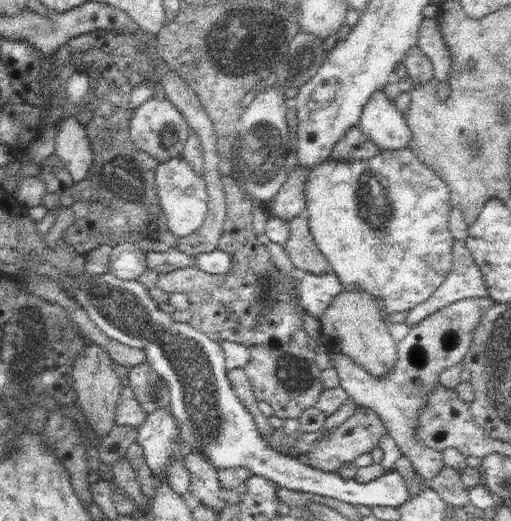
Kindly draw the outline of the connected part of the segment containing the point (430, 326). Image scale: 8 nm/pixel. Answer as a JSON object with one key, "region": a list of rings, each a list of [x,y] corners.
{"region":[[[489,296],[467,298],[467,300],[449,304],[443,310],[427,316],[419,324],[411,326],[411,330],[407,332],[407,338],[397,342],[395,368],[385,376],[373,376],[373,374],[365,372],[351,358],[343,356],[339,352],[333,354],[331,366],[339,374],[341,388],[349,394],[349,398],[357,406],[371,408],[379,416],[379,420],[387,428],[387,434],[399,446],[399,452],[403,454],[403,458],[407,458],[411,462],[415,474],[419,474],[427,482],[433,480],[437,476],[437,472],[441,472],[445,462],[441,458],[441,452],[437,452],[417,440],[415,432],[419,426],[419,412],[421,412],[421,408],[427,406],[429,396],[439,386],[439,382],[437,382],[439,374],[445,368],[463,362],[463,356],[467,354],[467,350],[471,346],[471,338],[477,328],[477,322],[491,306],[493,306],[493,300]]]}

